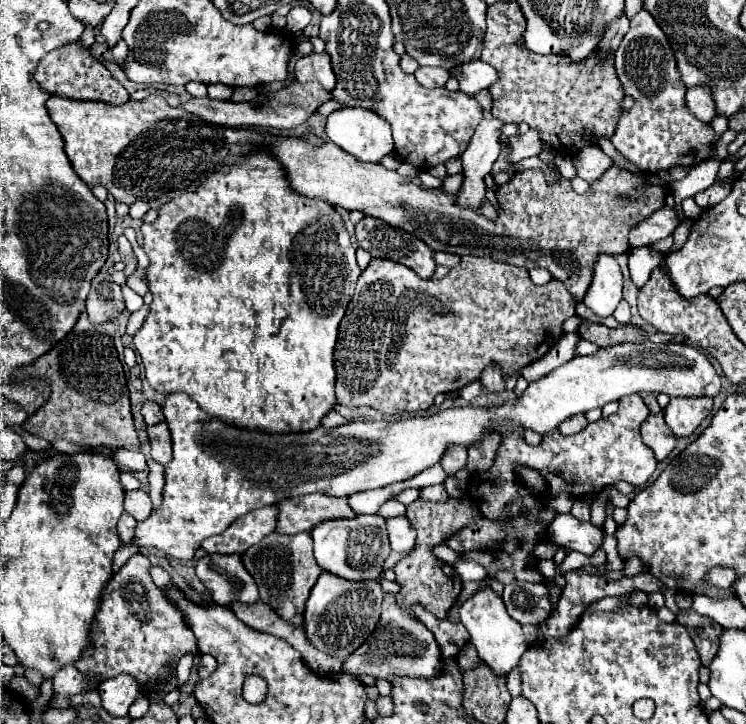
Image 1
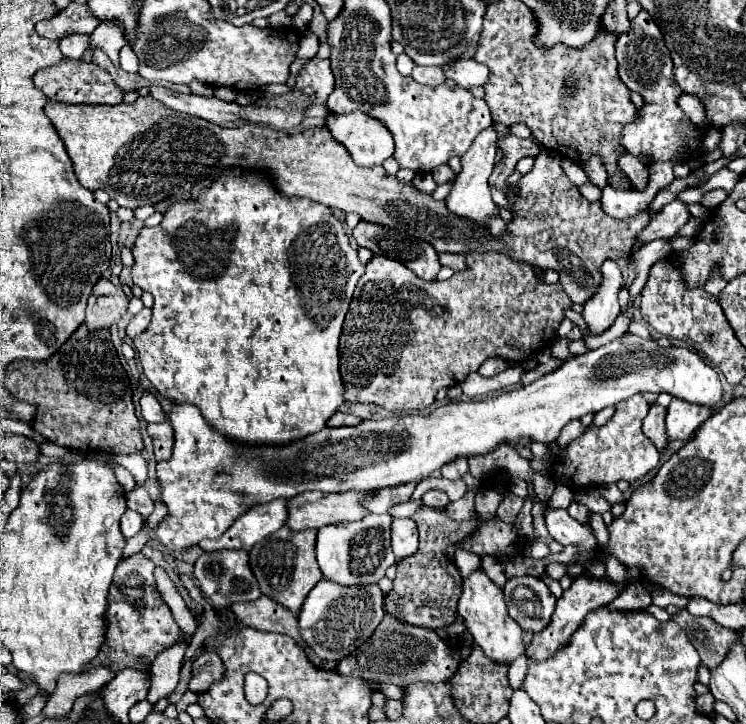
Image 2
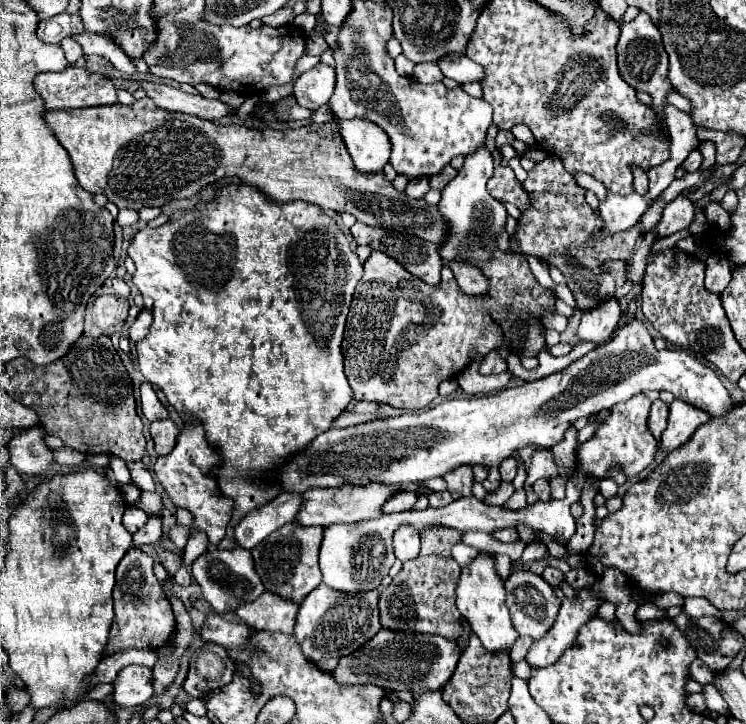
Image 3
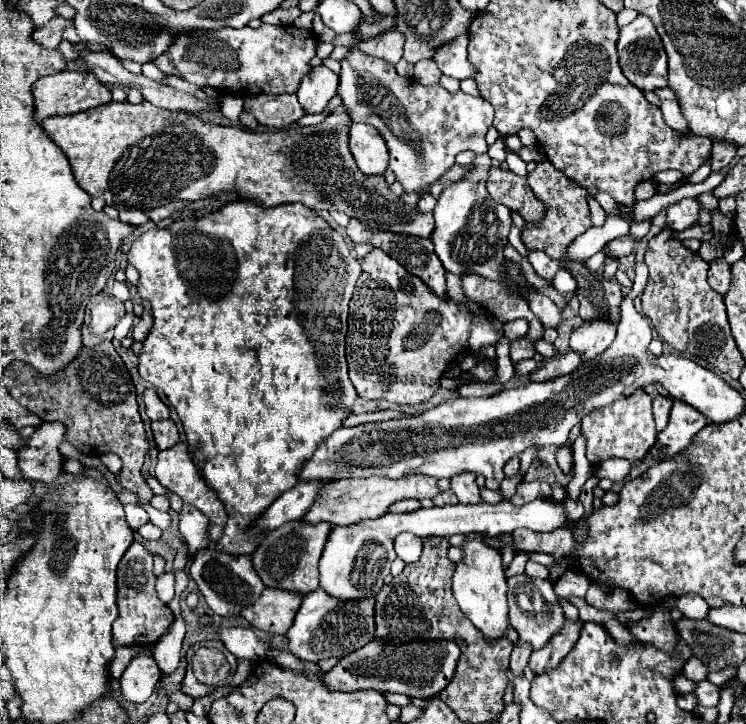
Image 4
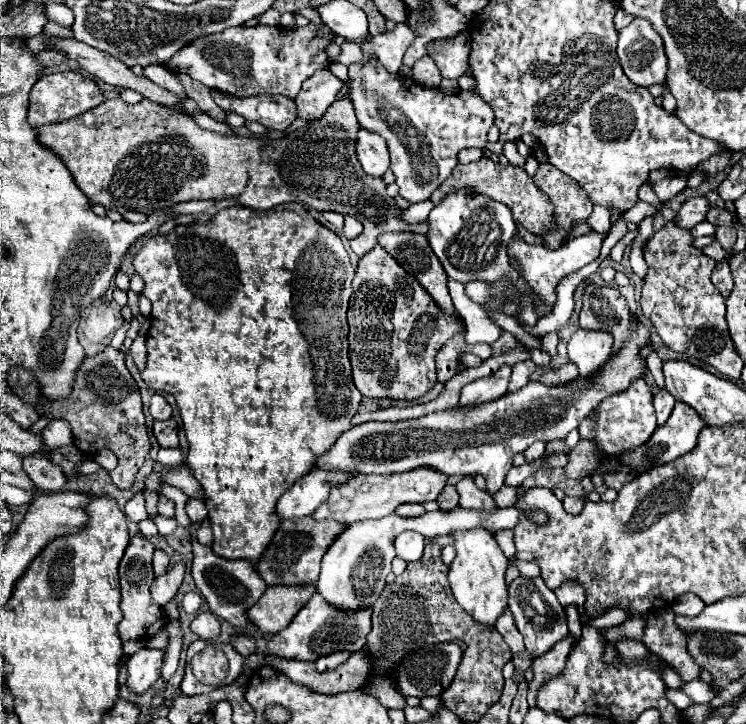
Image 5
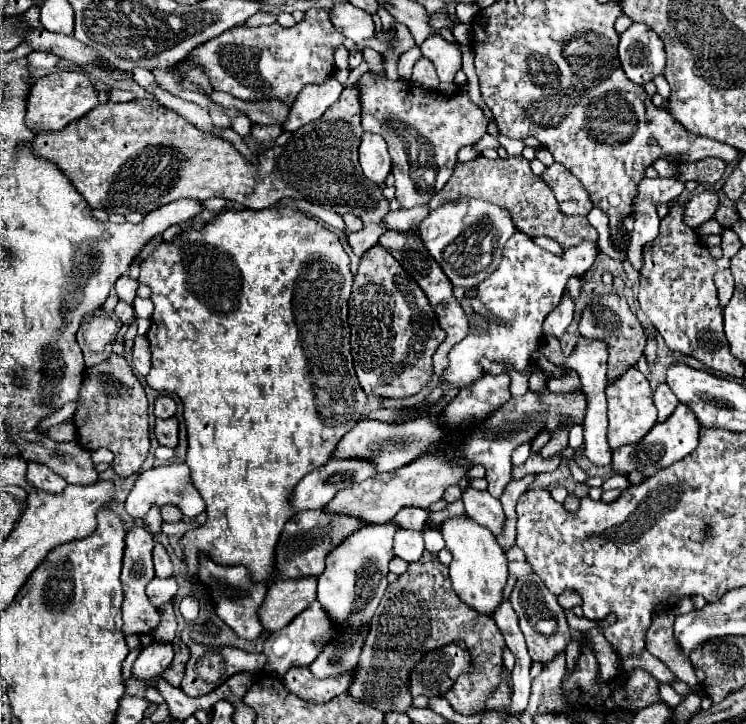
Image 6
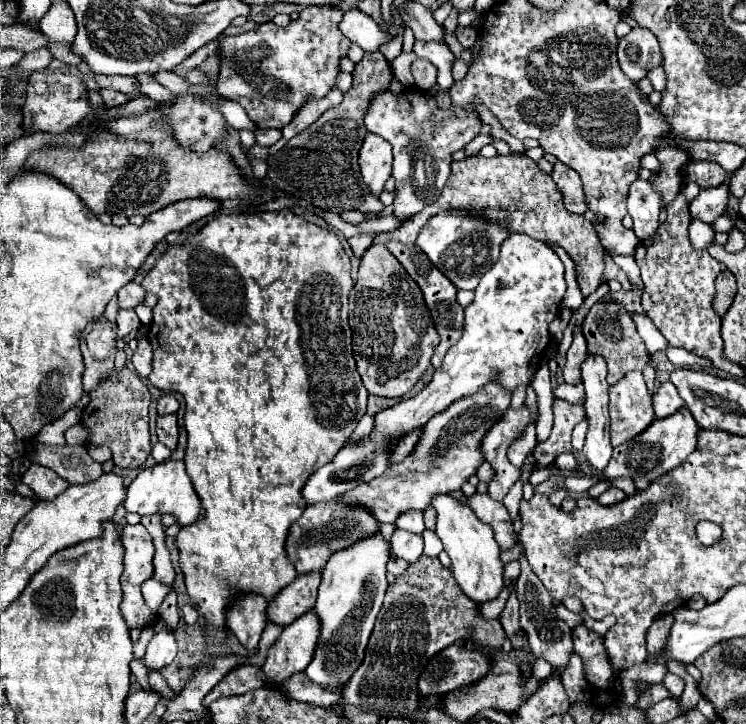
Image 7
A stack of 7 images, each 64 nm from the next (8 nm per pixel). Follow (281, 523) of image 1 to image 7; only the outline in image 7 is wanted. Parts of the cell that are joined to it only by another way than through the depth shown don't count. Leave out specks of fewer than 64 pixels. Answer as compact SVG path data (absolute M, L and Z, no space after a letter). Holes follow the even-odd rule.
M496 382L484 384L480 392L452 402L446 410L434 416L434 420L426 424L418 448L402 464L388 468L382 476L366 484L358 484L354 490L338 496L338 500L346 506L366 508L380 524L394 524L394 520L408 510L426 510L434 496L460 490L460 486L476 474L476 468L484 462L482 454L478 452L478 444L508 406L508 390Z

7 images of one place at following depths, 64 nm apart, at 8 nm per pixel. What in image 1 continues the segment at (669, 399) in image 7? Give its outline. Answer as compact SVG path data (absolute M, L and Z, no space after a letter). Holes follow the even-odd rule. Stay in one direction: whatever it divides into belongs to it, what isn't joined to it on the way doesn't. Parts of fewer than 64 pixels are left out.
M652 414L642 424L642 442L654 452L656 460L664 460L674 450L676 436L666 426L662 414Z

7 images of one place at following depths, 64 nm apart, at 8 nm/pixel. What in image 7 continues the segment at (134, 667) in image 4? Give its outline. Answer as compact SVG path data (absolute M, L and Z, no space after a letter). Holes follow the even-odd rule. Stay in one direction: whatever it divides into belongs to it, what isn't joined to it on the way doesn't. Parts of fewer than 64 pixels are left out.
M160 618L154 622L152 628L156 630L156 634L154 634L152 642L146 648L146 654L144 654L142 662L144 662L144 666L148 670L158 672L158 670L162 670L164 666L168 666L174 660L174 656L176 656L176 640L174 640L174 632L170 632L170 628L166 628Z

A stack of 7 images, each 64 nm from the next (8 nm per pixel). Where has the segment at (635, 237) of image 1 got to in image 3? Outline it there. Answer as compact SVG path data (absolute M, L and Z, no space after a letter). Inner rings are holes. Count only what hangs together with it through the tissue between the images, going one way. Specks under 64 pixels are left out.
M678 196L674 202L670 202L664 208L664 214L662 214L660 222L654 226L652 232L660 238L670 236L674 232L680 232L680 230L690 226L694 212L696 212L696 206L686 196Z

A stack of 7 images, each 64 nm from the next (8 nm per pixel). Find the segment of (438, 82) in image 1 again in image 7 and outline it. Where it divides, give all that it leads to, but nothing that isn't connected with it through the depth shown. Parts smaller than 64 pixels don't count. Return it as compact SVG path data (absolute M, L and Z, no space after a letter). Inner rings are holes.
M422 58L414 60L412 76L414 76L414 84L420 90L430 90L436 84L436 68L428 60L422 60Z

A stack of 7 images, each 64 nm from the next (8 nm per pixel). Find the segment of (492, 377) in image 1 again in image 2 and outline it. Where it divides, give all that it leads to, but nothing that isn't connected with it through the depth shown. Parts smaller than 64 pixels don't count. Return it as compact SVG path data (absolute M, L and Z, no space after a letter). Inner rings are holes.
M488 358L488 360L480 366L478 374L484 376L484 378L492 378L492 376L504 372L506 368L508 368L508 362L504 362L502 358Z

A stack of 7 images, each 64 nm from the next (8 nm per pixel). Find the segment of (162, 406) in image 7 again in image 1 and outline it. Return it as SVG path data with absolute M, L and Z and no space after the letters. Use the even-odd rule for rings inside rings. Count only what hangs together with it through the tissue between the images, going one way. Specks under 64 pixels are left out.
M144 402L144 406L142 406L142 416L144 416L144 422L146 422L148 426L154 426L154 424L164 422L162 408L160 408L160 404L156 404L156 402Z

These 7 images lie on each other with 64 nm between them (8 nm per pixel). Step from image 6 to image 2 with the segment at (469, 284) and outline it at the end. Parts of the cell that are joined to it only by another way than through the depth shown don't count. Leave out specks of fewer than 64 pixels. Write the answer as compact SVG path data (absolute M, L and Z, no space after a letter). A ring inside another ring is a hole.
M494 124L484 128L476 138L474 144L470 146L470 150L462 156L462 172L456 176L454 188L450 192L450 196L446 198L446 206L450 206L450 212L458 214L458 216L466 216L472 222L478 222L484 226L484 222L488 220L490 214L496 214L498 208L492 202L490 196L490 186L488 186L488 176L492 174L494 162L496 162L496 150L498 150L498 132L494 130Z

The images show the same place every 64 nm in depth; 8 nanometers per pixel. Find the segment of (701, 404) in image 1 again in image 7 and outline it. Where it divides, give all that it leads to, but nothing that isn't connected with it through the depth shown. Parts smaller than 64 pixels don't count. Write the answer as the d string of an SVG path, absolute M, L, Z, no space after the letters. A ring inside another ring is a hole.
M680 408L678 412L674 412L668 418L662 418L662 420L656 418L654 424L650 424L650 428L646 428L646 432L642 432L642 436L638 436L638 440L630 440L630 442L614 448L604 474L606 474L606 478L644 476L646 480L652 482L652 480L660 478L664 472L670 472L678 464L682 464L688 458L688 454L696 450L698 430L700 428L698 428L694 416L690 416L690 412L686 408Z

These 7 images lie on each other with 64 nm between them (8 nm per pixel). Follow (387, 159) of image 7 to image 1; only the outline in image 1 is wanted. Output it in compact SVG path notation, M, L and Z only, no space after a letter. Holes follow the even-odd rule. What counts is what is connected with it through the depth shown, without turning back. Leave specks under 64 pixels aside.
M346 106L346 108L332 112L328 116L326 134L336 146L340 146L348 154L352 154L352 156L356 156L358 160L364 160L364 162L380 162L382 156L386 156L394 150L390 124L382 116L378 116L376 112L370 112L370 110L360 108L360 106L356 106L356 108Z

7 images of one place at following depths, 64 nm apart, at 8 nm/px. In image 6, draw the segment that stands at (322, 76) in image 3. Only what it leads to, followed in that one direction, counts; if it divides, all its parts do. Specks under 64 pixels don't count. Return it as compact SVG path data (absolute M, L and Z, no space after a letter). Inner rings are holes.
M328 76L324 82L320 84L306 84L306 88L302 88L302 92L296 96L290 116L284 124L284 130L296 130L312 120L318 120L328 106L332 106L340 94L342 94L344 86L334 78Z

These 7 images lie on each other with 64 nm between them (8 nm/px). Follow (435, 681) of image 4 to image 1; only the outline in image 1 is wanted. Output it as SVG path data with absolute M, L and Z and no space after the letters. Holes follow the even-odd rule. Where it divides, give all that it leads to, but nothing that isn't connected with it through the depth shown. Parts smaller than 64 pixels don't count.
M384 592L382 602L382 616L376 626L376 630L368 636L368 640L358 648L358 652L352 652L348 660L344 662L344 672L352 676L372 676L372 678L384 678L390 680L390 676L422 676L422 678L434 678L440 674L442 658L438 652L438 644L432 636L432 632L418 624L406 610L402 610L396 604L396 596Z

